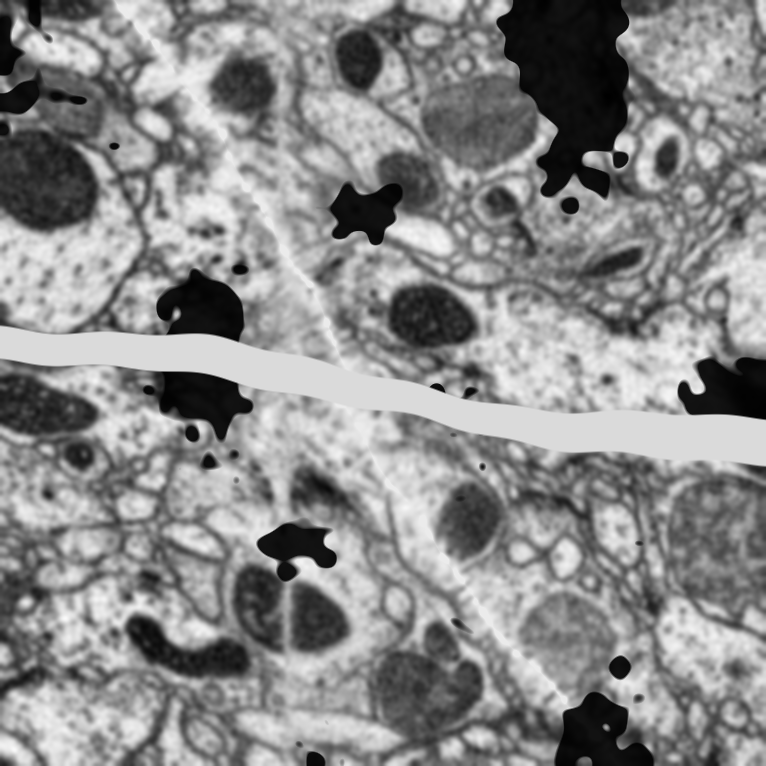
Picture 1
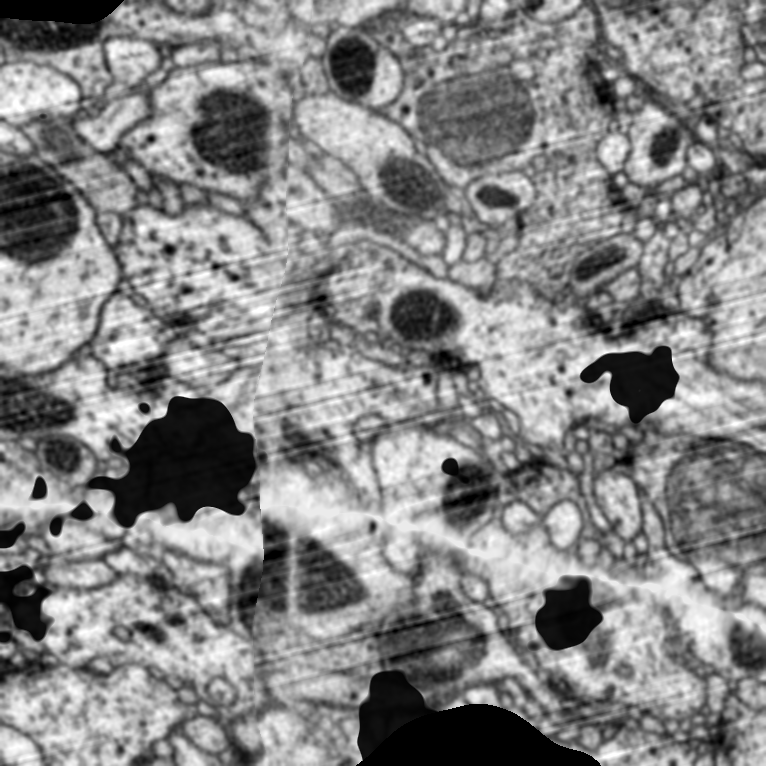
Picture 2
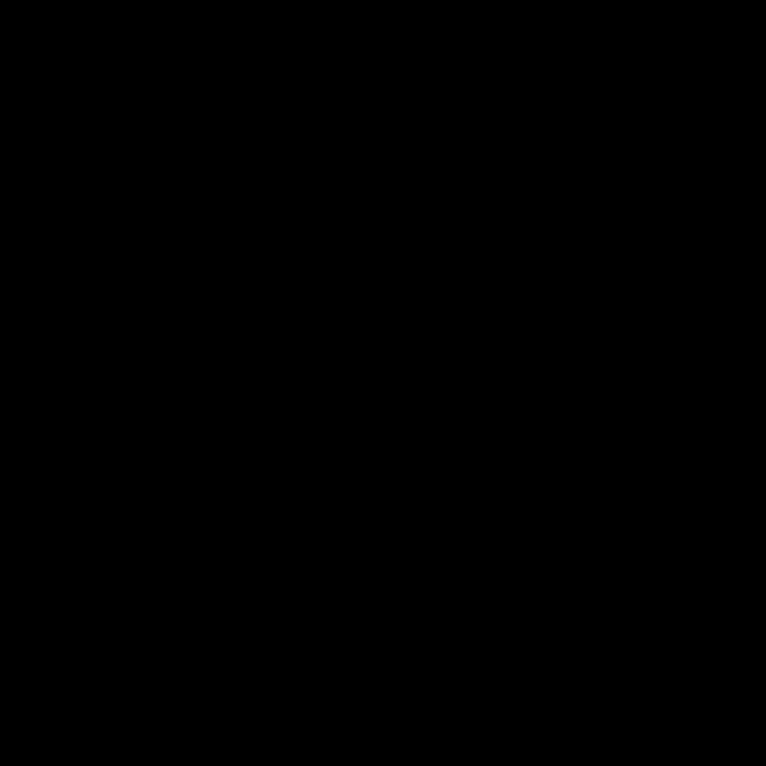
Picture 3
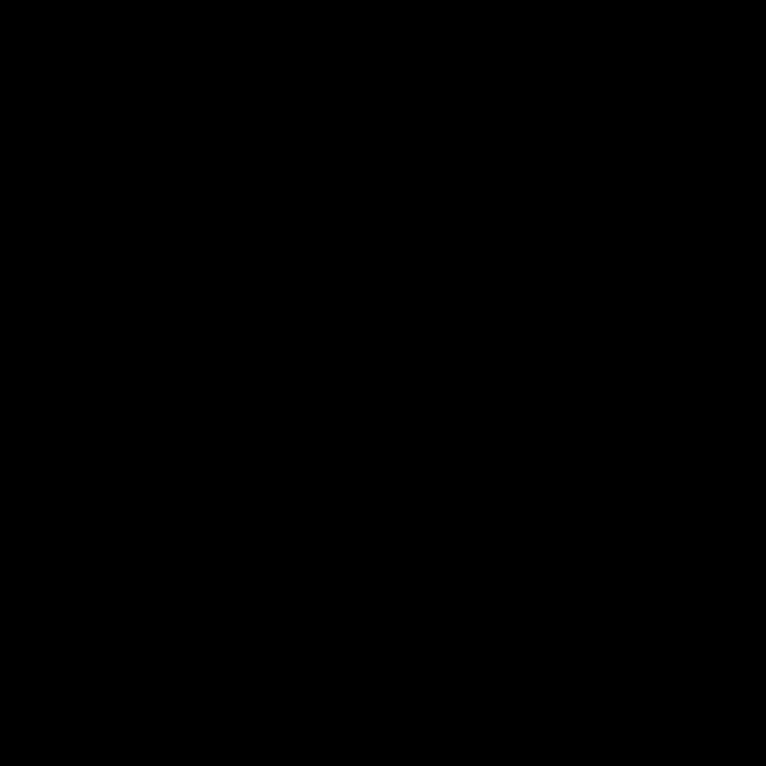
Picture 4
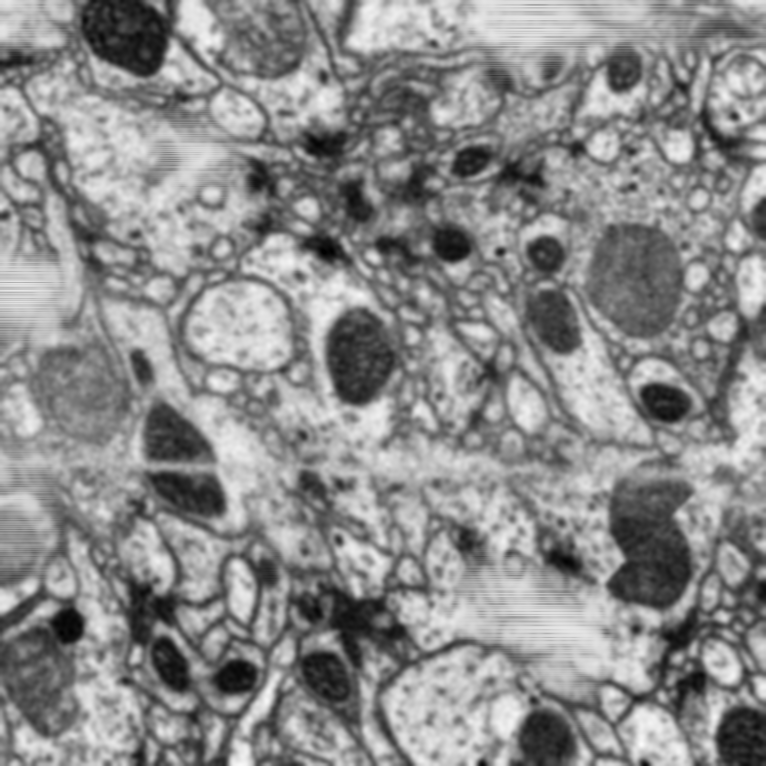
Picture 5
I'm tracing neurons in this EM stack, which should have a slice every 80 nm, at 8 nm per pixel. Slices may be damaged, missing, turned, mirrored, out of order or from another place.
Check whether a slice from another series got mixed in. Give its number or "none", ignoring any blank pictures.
none

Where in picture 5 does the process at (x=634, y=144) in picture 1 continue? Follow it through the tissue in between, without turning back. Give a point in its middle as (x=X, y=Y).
(x=602, y=142)

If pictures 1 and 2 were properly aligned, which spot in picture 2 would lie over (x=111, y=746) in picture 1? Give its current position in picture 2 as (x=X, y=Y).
(x=115, y=743)

